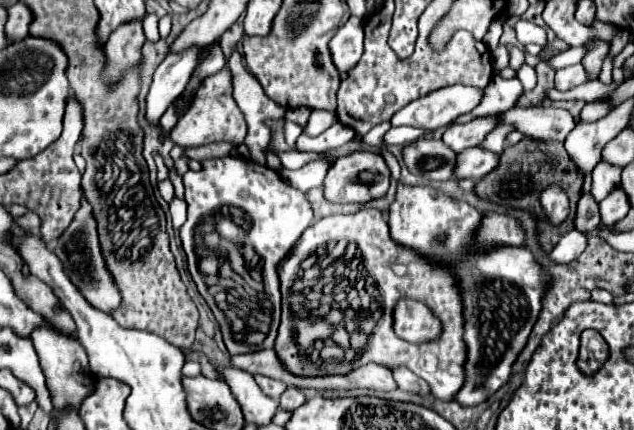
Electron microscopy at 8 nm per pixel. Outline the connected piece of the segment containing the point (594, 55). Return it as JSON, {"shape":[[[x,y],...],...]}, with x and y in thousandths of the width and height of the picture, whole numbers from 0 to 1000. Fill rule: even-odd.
{"shape":[[[927,93],[921,102],[921,112],[924,112],[924,126],[918,135],[918,149],[927,167],[927,191],[934,191],[934,186],[943,186],[943,177],[946,177],[950,149],[953,149],[956,130],[962,126],[962,102],[950,98],[950,93]]]}

